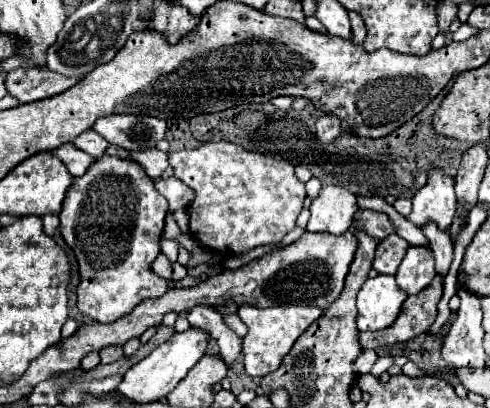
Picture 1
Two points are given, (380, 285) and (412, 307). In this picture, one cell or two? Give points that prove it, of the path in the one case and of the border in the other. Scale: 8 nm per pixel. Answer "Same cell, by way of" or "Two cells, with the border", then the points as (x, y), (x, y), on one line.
Two cells, with the border (360, 331), (376, 332), (377, 330), (388, 328), (397, 319), (401, 306), (408, 296)

